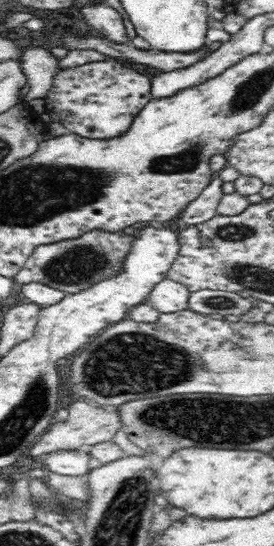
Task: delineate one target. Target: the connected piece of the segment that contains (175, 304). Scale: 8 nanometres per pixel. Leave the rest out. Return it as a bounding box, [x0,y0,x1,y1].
[147,278,191,313]

